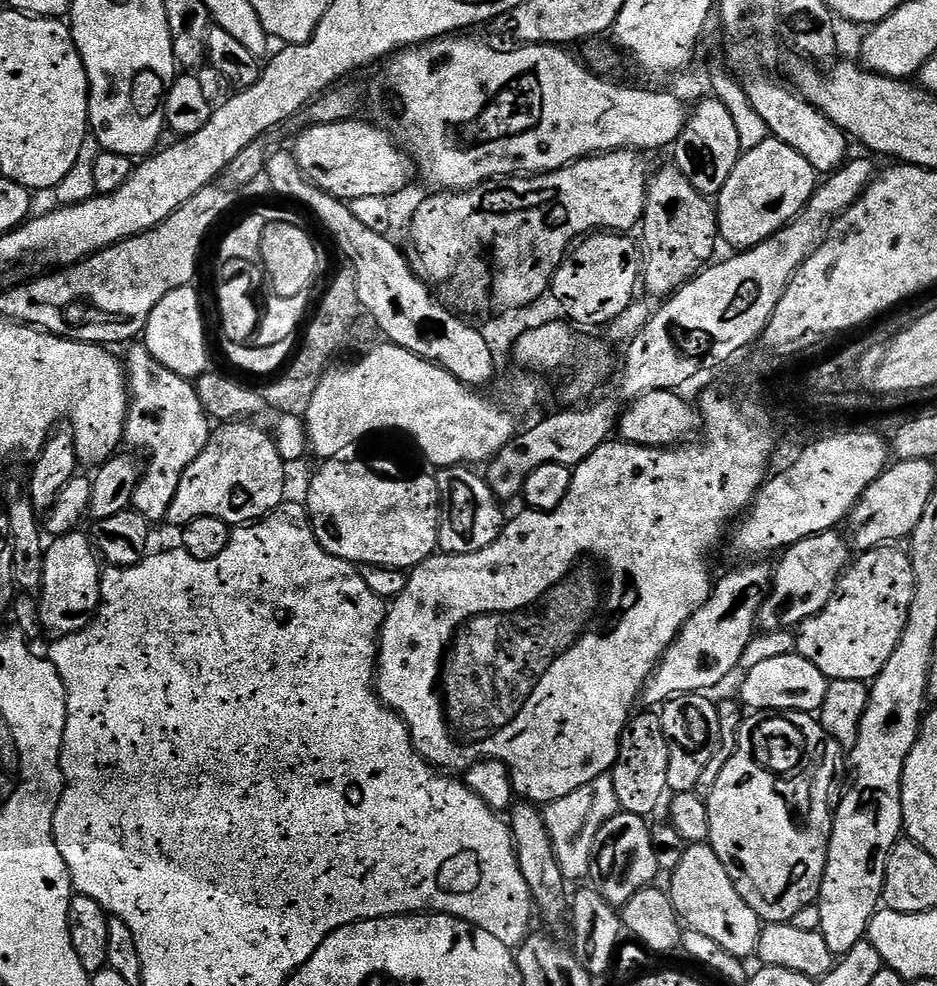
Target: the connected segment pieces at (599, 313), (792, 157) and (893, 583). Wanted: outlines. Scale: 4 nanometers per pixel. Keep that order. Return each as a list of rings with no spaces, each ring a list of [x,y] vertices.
[[[601,231],[581,239],[565,255],[552,275],[550,296],[560,303],[561,310],[565,312],[563,315],[573,325],[581,329],[603,329],[617,320],[637,299],[638,285],[642,280],[642,252],[632,238],[628,234]]]
[[[767,139],[741,155],[730,178],[726,178],[726,186],[722,186],[718,197],[720,240],[733,244],[733,249],[736,250],[747,250],[769,240],[775,232],[782,230],[803,212],[818,187],[818,174],[812,169],[810,162],[806,162],[806,158],[798,154],[798,150],[790,150],[790,146],[786,146],[781,140]]]
[[[885,546],[859,553],[837,580],[831,602],[817,616],[806,618],[795,629],[795,655],[814,662],[829,681],[871,682],[882,666],[890,662],[890,654],[894,654],[894,646],[898,646],[902,638],[914,594],[912,560],[907,551],[898,549]]]

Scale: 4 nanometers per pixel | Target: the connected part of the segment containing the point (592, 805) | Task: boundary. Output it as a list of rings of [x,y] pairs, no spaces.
[[[611,775],[599,776],[594,778],[594,782],[586,782],[586,786],[578,786],[574,794],[566,794],[566,798],[558,798],[543,805],[542,811],[550,842],[554,846],[554,854],[558,858],[558,866],[562,866],[564,879],[569,882],[587,881],[594,838],[598,838],[598,830],[602,830],[602,826],[606,826],[606,822],[610,822],[610,818],[614,818],[616,813],[621,811],[618,794],[614,794]]]

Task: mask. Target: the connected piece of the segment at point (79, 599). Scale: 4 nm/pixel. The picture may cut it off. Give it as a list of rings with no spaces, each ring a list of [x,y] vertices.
[[[77,530],[55,537],[44,550],[44,573],[38,593],[40,627],[52,638],[69,636],[82,630],[100,608],[102,560],[91,539],[82,533]]]

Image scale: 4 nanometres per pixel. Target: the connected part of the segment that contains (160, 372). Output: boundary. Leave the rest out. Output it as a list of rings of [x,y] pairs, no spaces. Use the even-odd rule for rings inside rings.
[[[136,342],[127,349],[126,375],[128,377],[128,417],[124,423],[125,445],[152,452],[148,468],[143,469],[132,495],[131,511],[145,516],[149,522],[167,521],[170,502],[178,494],[178,482],[182,474],[206,450],[206,442],[214,431],[208,412],[196,393],[193,381],[166,370],[143,343]],[[133,347],[133,348],[132,348]],[[132,348],[132,349],[131,349]],[[209,424],[209,425],[208,425]]]

